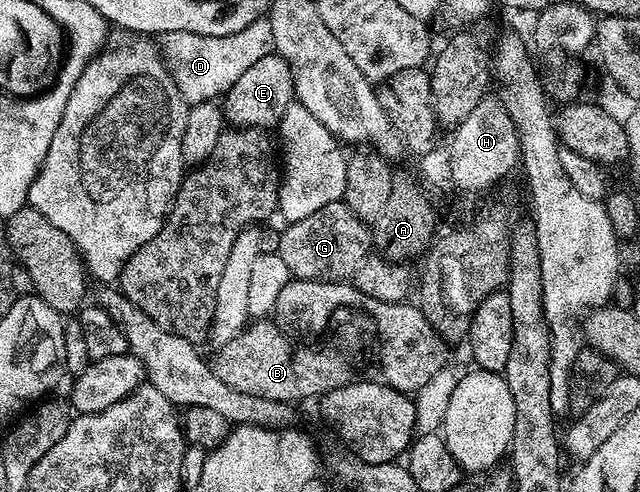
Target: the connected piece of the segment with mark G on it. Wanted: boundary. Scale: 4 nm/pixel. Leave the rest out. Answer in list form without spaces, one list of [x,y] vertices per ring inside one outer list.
[[[343,200],[330,202],[330,206],[322,206],[322,210],[311,218],[302,218],[298,222],[288,224],[280,236],[278,254],[282,262],[286,262],[289,273],[298,280],[335,280],[347,281],[356,273],[360,263],[373,251],[374,243],[369,225],[358,218]]]

